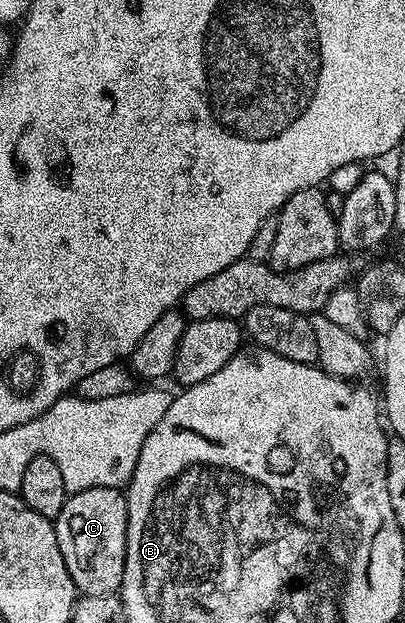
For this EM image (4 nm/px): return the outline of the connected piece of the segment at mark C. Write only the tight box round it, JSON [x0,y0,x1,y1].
[55,488,127,596]

